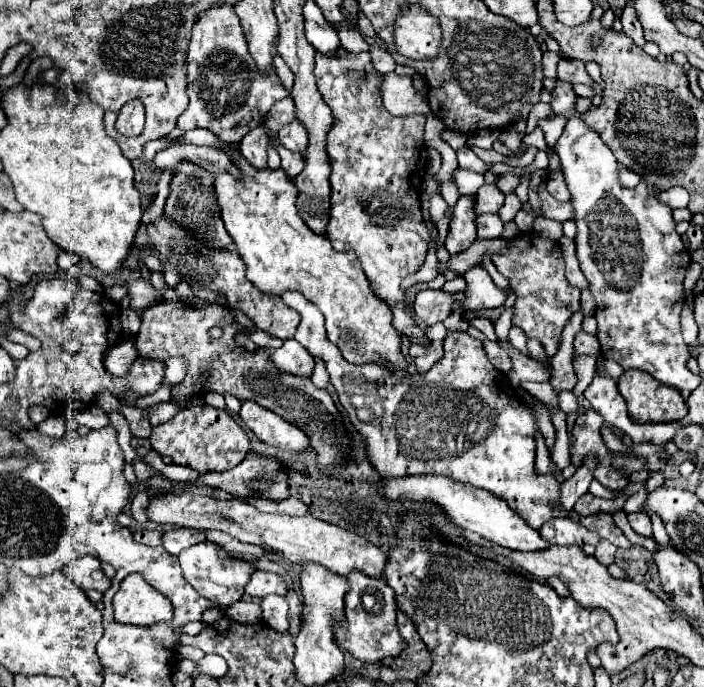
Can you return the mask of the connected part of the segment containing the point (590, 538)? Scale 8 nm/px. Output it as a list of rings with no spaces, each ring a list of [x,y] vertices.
[[[569,517],[561,519],[551,519],[547,521],[547,525],[543,525],[539,529],[541,537],[553,545],[597,545],[599,543],[599,535],[591,533],[589,529],[585,529],[581,523],[571,521]]]

